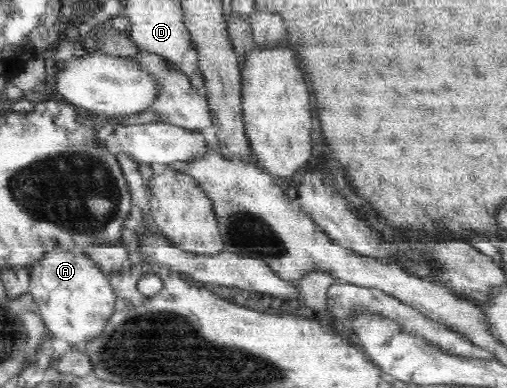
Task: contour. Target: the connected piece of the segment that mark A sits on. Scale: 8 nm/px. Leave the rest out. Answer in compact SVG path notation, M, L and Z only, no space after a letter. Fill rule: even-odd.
M52 248L46 250L34 263L29 264L28 269L30 271L29 292L37 303L44 325L54 338L67 341L70 346L79 349L83 343L90 342L91 338L96 338L102 333L107 319L115 311L117 297L109 280L110 273L102 270L93 258L82 250Z

